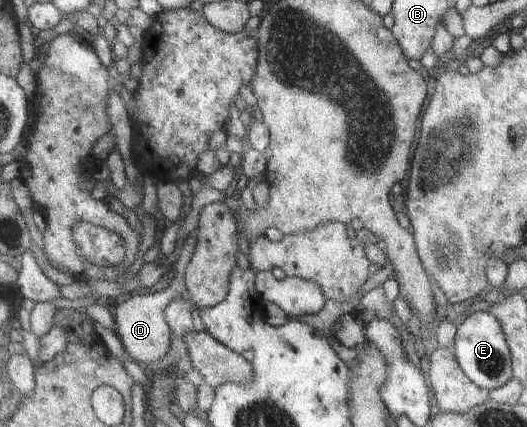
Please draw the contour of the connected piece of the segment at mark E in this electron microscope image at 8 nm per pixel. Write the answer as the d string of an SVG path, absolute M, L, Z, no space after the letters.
M471 312L456 327L453 345L455 359L462 371L476 385L486 389L488 392L502 385L511 379L511 368L509 365L509 346L503 333L503 327L489 312Z

